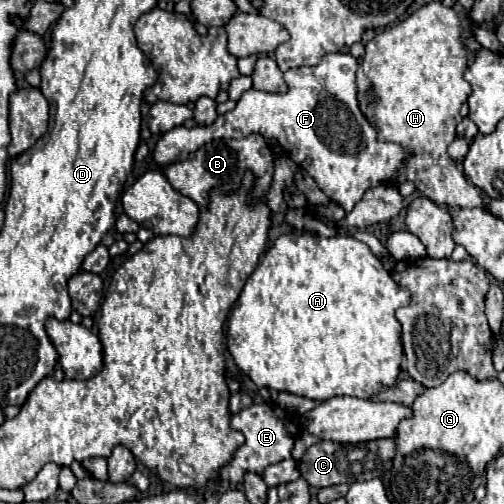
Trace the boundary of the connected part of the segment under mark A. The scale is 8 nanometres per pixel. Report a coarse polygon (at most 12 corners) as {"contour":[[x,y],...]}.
{"contour":[[353,236],[275,240],[229,316],[257,386],[397,382],[409,290]]}

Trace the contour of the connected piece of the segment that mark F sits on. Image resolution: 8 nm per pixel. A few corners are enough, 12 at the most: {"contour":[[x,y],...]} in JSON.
{"contour":[[351,54],[251,88],[211,126],[177,126],[155,166],[209,140],[275,136],[349,212],[407,156],[361,114]]}

